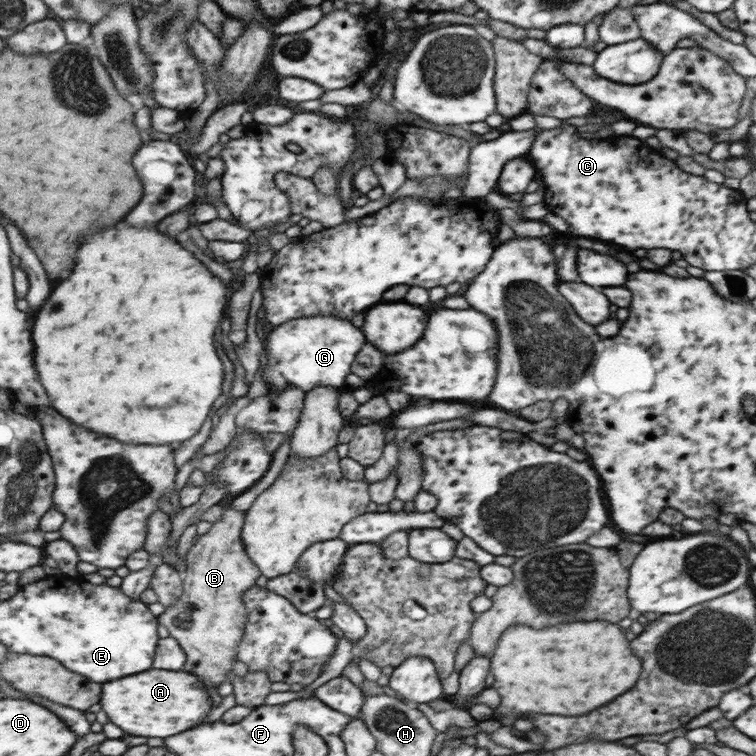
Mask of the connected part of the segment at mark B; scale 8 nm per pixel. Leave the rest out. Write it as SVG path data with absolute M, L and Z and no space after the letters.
M224 506L221 519L213 522L211 528L196 540L196 544L188 553L187 572L184 576L184 593L181 599L165 608L159 615L160 624L165 626L169 636L176 638L188 659L183 671L199 676L208 688L217 689L223 680L227 680L227 672L233 668L233 660L239 651L239 644L244 636L244 629L248 624L248 609L243 601L245 591L251 590L255 579L260 575L260 569L245 552L242 540L244 526L244 512Z

